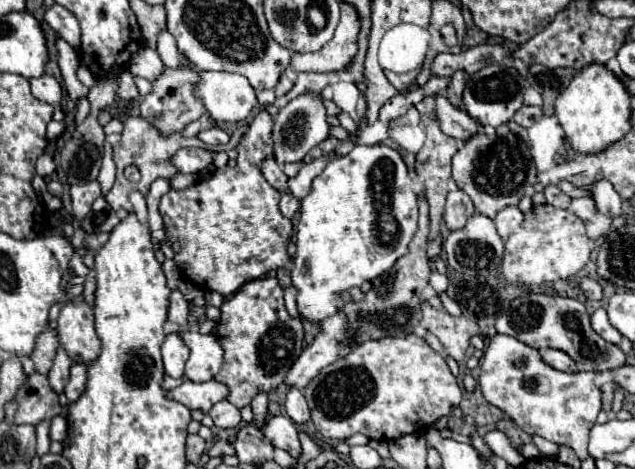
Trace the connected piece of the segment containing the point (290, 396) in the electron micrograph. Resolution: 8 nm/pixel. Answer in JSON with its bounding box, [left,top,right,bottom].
[285,389,311,425]

